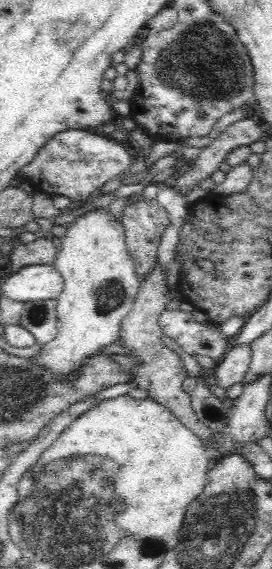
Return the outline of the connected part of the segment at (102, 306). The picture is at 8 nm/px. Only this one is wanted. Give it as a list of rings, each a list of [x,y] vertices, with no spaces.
[[[97,208],[83,214],[75,222],[66,224],[66,234],[58,243],[56,259],[53,267],[60,272],[64,279],[64,290],[57,300],[57,328],[56,339],[42,345],[42,351],[31,359],[38,363],[44,371],[52,371],[54,377],[73,379],[78,377],[82,364],[94,355],[115,349],[118,346],[122,319],[132,311],[136,302],[137,291],[142,281],[135,271],[135,263],[127,250],[125,231],[120,219],[114,217],[106,208]]]

